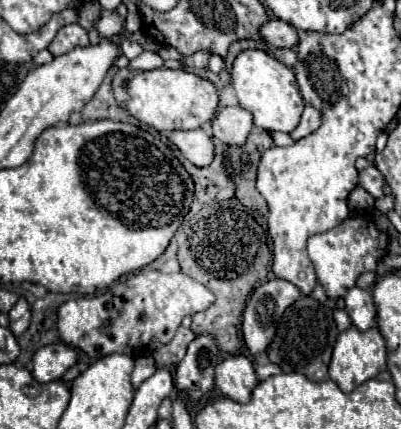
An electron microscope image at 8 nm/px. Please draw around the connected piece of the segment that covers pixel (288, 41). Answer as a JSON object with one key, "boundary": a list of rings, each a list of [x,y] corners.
{"boundary":[[[277,17],[267,19],[267,23],[263,23],[261,31],[263,31],[263,39],[273,47],[295,47],[299,41],[297,31],[289,23],[285,23]]]}

